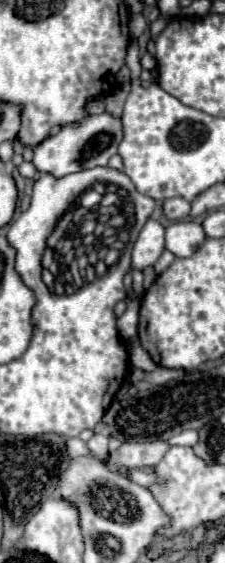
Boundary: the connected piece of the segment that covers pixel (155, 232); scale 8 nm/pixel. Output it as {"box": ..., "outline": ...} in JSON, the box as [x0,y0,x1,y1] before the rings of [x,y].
{"box":[131,219,165,271],"outline":[[[149,219],[145,223],[145,227],[141,229],[141,233],[135,241],[135,247],[133,247],[133,263],[131,263],[133,269],[143,271],[145,267],[153,265],[159,259],[159,255],[165,249],[163,235],[165,235],[165,229],[159,221]]]}

